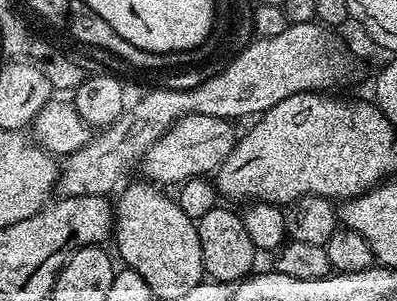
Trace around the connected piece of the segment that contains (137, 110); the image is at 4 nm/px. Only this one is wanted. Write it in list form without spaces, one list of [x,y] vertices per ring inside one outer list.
[[[319,22],[311,24],[289,24],[282,34],[274,38],[256,38],[253,44],[248,44],[221,72],[213,74],[209,80],[201,79],[191,88],[168,89],[153,87],[136,105],[129,107],[123,116],[119,116],[113,124],[109,124],[99,134],[93,135],[88,145],[76,152],[63,157],[58,168],[58,192],[61,197],[66,196],[108,196],[121,187],[120,179],[130,169],[135,169],[144,159],[146,150],[154,142],[162,138],[166,130],[179,122],[183,116],[190,114],[210,114],[214,118],[222,118],[233,122],[239,121],[239,116],[259,117],[266,110],[270,110],[282,98],[290,98],[299,92],[313,90],[328,90],[331,84],[340,84],[343,80],[356,80],[360,76],[360,64],[340,45],[335,31],[329,30]]]

